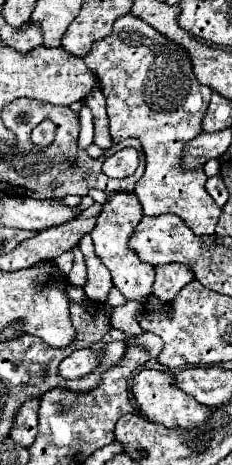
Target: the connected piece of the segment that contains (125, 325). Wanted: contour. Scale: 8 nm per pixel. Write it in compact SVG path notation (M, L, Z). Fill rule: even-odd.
M126 302L126 304L114 308L112 324L114 324L114 328L122 330L126 336L142 334L142 328L138 324L138 314L142 314L142 312L144 310L142 310L140 302Z

